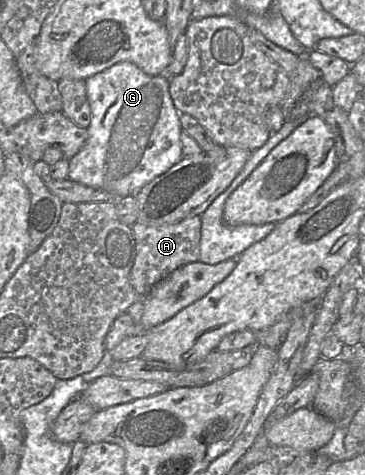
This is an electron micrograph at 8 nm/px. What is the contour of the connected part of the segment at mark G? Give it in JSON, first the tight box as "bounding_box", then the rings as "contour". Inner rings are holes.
{"bounding_box":[68,62,182,199],"contour":[[[130,62],[117,63],[85,80],[91,108],[88,138],[82,149],[70,158],[68,179],[104,190],[121,199],[133,196],[145,185],[166,173],[182,159],[180,113],[170,95],[167,75],[151,76]]]}

